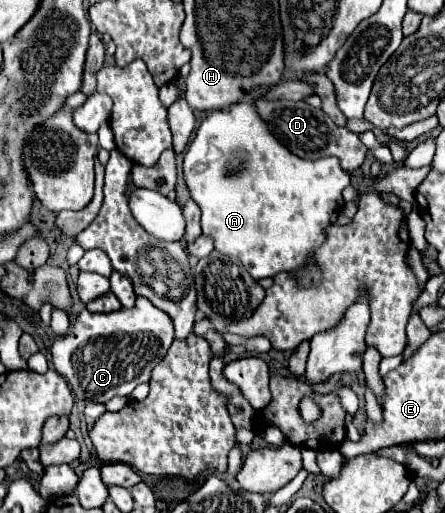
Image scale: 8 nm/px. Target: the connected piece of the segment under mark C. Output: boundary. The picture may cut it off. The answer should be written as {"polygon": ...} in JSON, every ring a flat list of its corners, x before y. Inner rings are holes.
{"polygon":[[137,297,137,305,131,309,99,315,83,309,71,331,51,345,51,355,57,373,67,379,77,399,107,403,115,395,129,397,137,385,149,381,153,367,165,357,173,339,173,323,169,315,153,307,149,299],[139,333,141,345,135,345]]}

